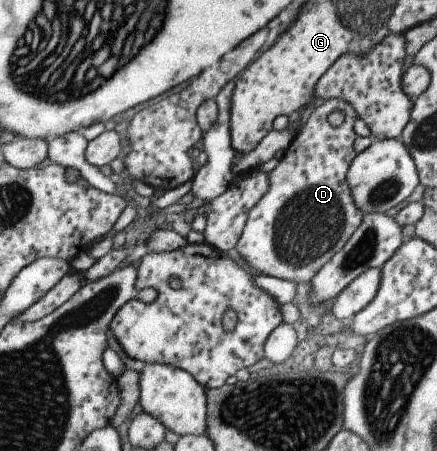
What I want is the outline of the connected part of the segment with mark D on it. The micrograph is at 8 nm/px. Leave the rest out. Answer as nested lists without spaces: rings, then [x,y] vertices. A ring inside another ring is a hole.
[[[335,98],[320,101],[309,109],[292,141],[283,150],[277,165],[268,173],[267,191],[248,211],[246,222],[235,244],[235,251],[251,269],[278,280],[307,283],[336,251],[344,247],[345,241],[361,223],[362,215],[352,202],[352,195],[345,181],[348,165],[356,154],[352,146],[356,136],[352,129],[355,118],[356,113],[351,105]],[[332,111],[343,113],[340,126],[333,127],[327,123],[327,115]]]

